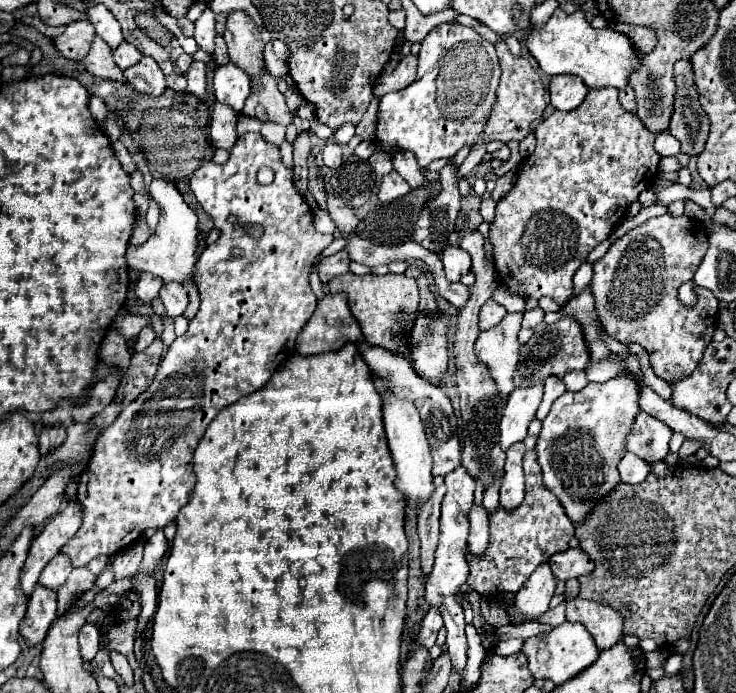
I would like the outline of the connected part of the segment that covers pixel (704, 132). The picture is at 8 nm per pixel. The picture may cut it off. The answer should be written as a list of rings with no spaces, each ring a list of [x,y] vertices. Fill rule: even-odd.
[[[677,61],[675,83],[675,113],[671,117],[669,133],[679,139],[681,153],[699,155],[705,149],[705,141],[709,135],[709,117],[699,105],[689,61]]]

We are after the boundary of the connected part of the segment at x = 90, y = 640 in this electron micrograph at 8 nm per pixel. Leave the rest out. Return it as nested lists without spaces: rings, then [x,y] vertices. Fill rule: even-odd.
[[[85,623],[79,631],[79,643],[81,643],[81,657],[83,661],[91,663],[99,651],[99,631],[93,623]]]

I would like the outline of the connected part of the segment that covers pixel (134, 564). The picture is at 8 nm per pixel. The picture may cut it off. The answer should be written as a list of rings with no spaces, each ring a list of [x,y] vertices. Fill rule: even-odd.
[[[137,541],[135,545],[129,545],[127,549],[123,549],[123,553],[117,553],[109,569],[115,573],[115,579],[131,577],[139,569],[141,559],[143,559],[143,543]]]

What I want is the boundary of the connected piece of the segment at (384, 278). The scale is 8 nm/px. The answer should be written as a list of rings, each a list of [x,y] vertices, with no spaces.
[[[343,273],[339,277],[333,277],[329,281],[331,293],[347,293],[347,303],[357,319],[361,333],[369,345],[383,347],[395,355],[403,355],[409,351],[409,339],[411,335],[405,335],[411,331],[415,317],[417,317],[417,305],[419,305],[419,291],[417,283],[405,275],[353,275]]]

